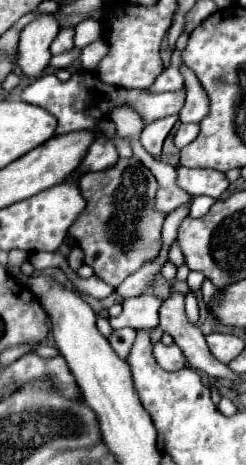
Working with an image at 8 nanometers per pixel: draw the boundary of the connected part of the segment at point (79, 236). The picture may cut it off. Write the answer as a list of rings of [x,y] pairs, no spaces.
[[[134,157],[120,159],[116,167],[102,173],[84,173],[80,177],[80,191],[86,199],[86,211],[70,227],[70,237],[76,239],[78,247],[84,251],[84,263],[94,269],[94,275],[114,289],[132,273],[136,273],[144,263],[154,261],[162,249],[162,223],[166,215],[156,209],[158,183],[154,175]]]

